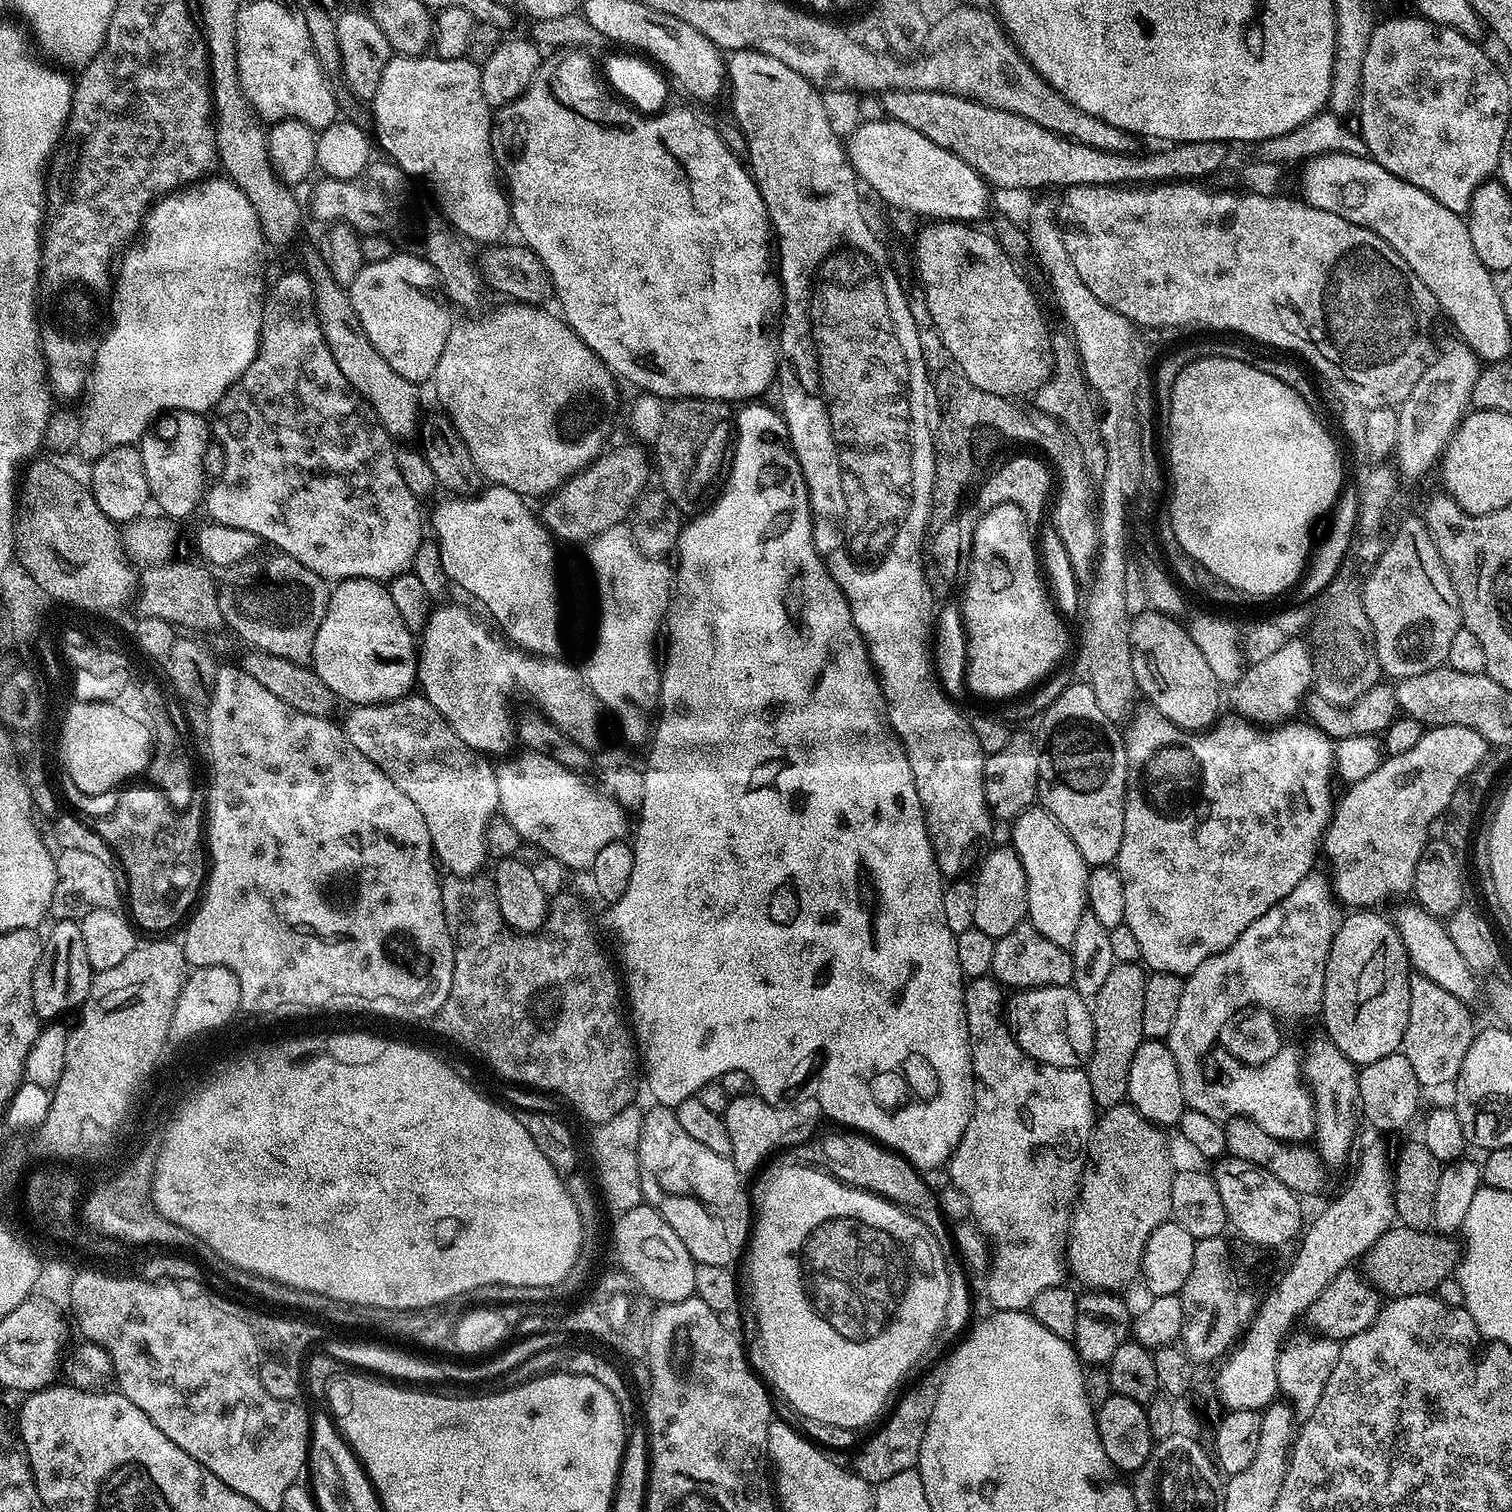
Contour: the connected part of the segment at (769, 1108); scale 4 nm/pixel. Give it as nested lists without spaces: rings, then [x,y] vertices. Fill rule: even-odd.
[[[755,1094],[729,1099],[723,1118],[726,1122],[726,1130],[730,1133],[730,1146],[732,1147],[730,1159],[733,1166],[741,1174],[748,1174],[752,1171],[755,1173],[769,1157],[776,1154],[771,1154],[771,1152],[776,1152],[779,1148],[792,1150],[795,1149],[792,1148],[795,1144],[807,1145],[813,1139],[812,1131],[816,1128],[815,1116],[818,1116],[818,1104],[812,1098],[794,1105],[793,1108],[788,1105],[788,1102],[771,1104]]]

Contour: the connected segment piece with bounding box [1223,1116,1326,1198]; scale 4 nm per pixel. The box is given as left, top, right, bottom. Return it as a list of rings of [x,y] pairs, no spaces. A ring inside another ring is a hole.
[[[1230,1116],[1223,1125],[1226,1134],[1226,1153],[1234,1158],[1242,1158],[1242,1162],[1254,1162],[1254,1166],[1264,1168],[1278,1182],[1282,1182],[1290,1191],[1307,1198],[1312,1196],[1324,1184],[1325,1165],[1322,1163],[1319,1152],[1312,1146],[1293,1146],[1288,1142],[1275,1140],[1258,1122],[1245,1116]]]

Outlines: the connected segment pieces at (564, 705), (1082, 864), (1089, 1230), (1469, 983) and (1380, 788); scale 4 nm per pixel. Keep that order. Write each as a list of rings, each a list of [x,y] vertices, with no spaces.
[[[448,603],[433,607],[432,613],[428,615],[428,625],[422,633],[424,641],[421,639],[418,644],[416,679],[419,691],[434,706],[434,710],[446,718],[454,734],[458,734],[466,746],[481,754],[494,756],[504,751],[512,740],[514,742],[514,724],[508,718],[508,695],[516,687],[529,692],[540,706],[539,711],[557,724],[571,740],[578,742],[578,746],[589,750],[599,746],[602,705],[590,690],[579,667],[566,664],[561,658],[545,658],[507,643],[504,645],[502,641],[495,640],[462,605]]]
[[[1039,806],[1027,808],[1020,816],[1011,821],[1012,840],[1010,847],[1020,856],[1022,870],[1026,870],[1026,886],[1028,887],[1028,914],[1027,919],[1042,934],[1042,938],[1050,938],[1054,946],[1069,949],[1074,942],[1074,934],[1077,931],[1078,921],[1081,919],[1088,899],[1086,898],[1086,878],[1088,877],[1089,864],[1078,854],[1078,846],[1058,826],[1058,822],[1048,813],[1047,810]]]
[[[1125,1102],[1105,1108],[1088,1137],[1084,1176],[1080,1195],[1074,1205],[1072,1227],[1066,1237],[1066,1264],[1092,1290],[1120,1290],[1123,1284],[1141,1275],[1140,1263],[1148,1235],[1171,1217],[1170,1186],[1174,1175],[1168,1140],[1157,1125],[1151,1124],[1131,1104]]]
[[[1409,902],[1397,910],[1394,925],[1396,933],[1400,935],[1404,943],[1404,950],[1408,953],[1409,965],[1419,975],[1430,978],[1430,982],[1438,982],[1438,986],[1442,986],[1442,990],[1450,990],[1450,994],[1454,994],[1454,998],[1472,1002],[1476,996],[1477,973],[1473,972],[1471,966],[1466,962],[1466,958],[1462,958],[1462,954],[1458,954],[1458,949],[1454,946],[1454,941],[1451,940],[1443,919],[1430,915],[1419,904]]]
[[[1429,727],[1423,738],[1406,754],[1388,756],[1384,763],[1374,770],[1367,778],[1362,778],[1357,784],[1347,785],[1344,797],[1335,801],[1332,810],[1332,821],[1324,832],[1322,841],[1323,855],[1328,855],[1332,863],[1330,879],[1332,887],[1341,903],[1352,910],[1364,910],[1376,906],[1379,900],[1387,896],[1400,896],[1412,892],[1414,870],[1418,866],[1420,852],[1428,843],[1430,836],[1428,823],[1432,816],[1445,811],[1448,800],[1454,794],[1463,777],[1469,776],[1472,769],[1480,765],[1489,751],[1488,741],[1469,728],[1438,728]]]

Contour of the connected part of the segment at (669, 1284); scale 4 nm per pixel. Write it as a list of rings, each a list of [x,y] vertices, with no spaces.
[[[641,1202],[636,1208],[626,1210],[624,1220],[620,1222],[620,1228],[617,1235],[619,1236],[619,1245],[624,1263],[632,1272],[636,1273],[637,1279],[644,1284],[647,1294],[660,1304],[673,1304],[674,1302],[682,1302],[686,1298],[694,1295],[694,1270],[696,1269],[696,1261],[692,1259],[690,1250],[686,1250],[686,1246],[682,1246],[682,1238],[678,1238],[678,1234],[674,1234],[674,1230],[670,1230],[670,1226],[664,1221],[655,1208],[647,1202]]]

